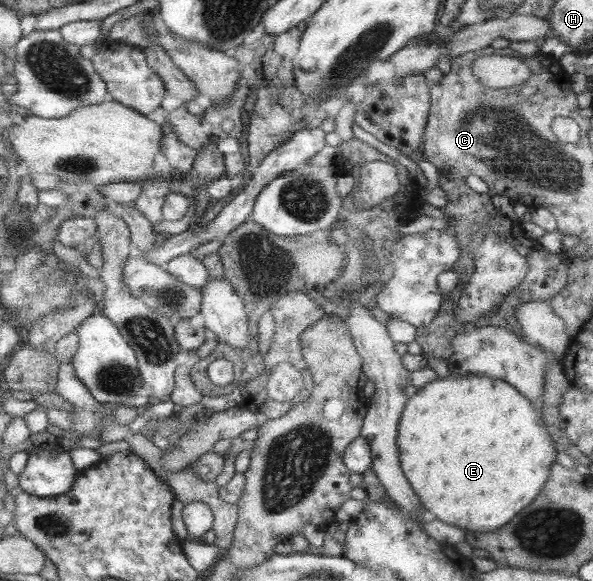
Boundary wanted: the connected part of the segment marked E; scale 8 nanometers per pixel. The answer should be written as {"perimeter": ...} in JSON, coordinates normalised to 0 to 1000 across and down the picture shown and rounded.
{"perimeter":[[[769,642],[747,652],[740,651],[707,670],[698,682],[691,683],[675,721],[671,768],[681,816],[720,880],[754,902],[779,909],[794,923],[799,921],[799,916],[806,919],[809,916],[833,916],[833,912],[847,909],[847,902],[857,902],[870,885],[884,881],[884,874],[890,867],[897,867],[911,854],[911,847],[916,847],[917,836],[931,816],[931,799],[941,792],[941,776],[934,756],[924,742],[922,730],[917,728],[914,714],[904,709],[899,692],[889,682],[884,682],[858,657],[826,649],[806,651],[806,645],[793,644],[772,645]]]}

